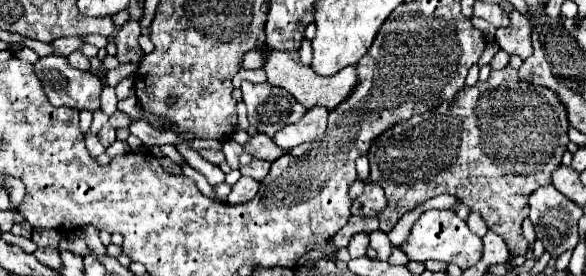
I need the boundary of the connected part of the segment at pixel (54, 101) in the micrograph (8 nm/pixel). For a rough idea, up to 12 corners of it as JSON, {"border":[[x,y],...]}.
{"border":[[62,56],[34,68],[52,106],[100,110],[102,80]]}

